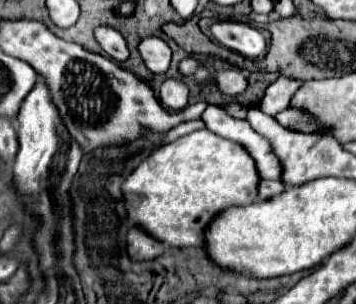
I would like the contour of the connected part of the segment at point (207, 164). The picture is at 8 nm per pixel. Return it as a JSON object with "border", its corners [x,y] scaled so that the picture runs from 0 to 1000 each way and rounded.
{"border":[[[573,421],[528,447],[511,447],[466,474],[461,487],[444,487],[433,507],[399,526],[399,539],[343,605],[343,632],[354,651],[354,697],[371,737],[404,750],[466,809],[517,816],[517,809],[579,809],[573,757],[624,691],[646,678],[697,678],[719,664],[730,592],[736,586],[725,579],[719,539],[680,474],[635,461]]]}

